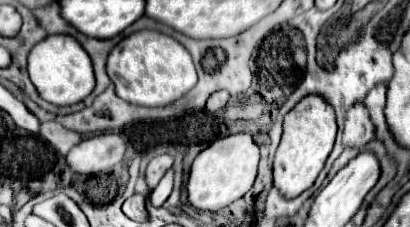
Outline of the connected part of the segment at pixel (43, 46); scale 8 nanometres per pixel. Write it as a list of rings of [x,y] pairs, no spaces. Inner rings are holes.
[[[48,36],[38,42],[28,54],[28,76],[38,94],[54,106],[72,106],[82,102],[94,90],[92,62],[84,48],[68,36]]]

